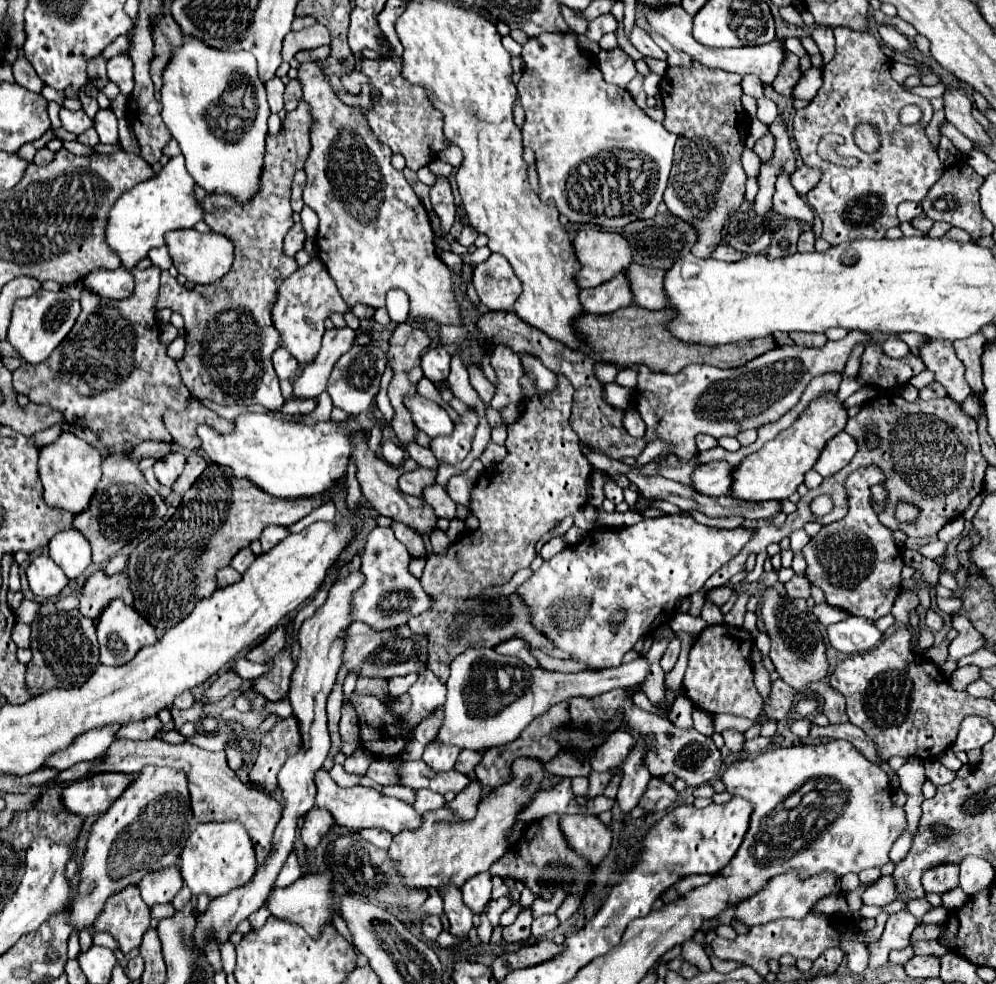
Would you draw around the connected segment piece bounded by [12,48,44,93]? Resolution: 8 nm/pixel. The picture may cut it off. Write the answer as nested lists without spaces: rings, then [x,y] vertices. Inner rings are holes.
[[[19,48],[17,60],[12,65],[12,71],[14,71],[14,79],[18,85],[26,87],[28,91],[34,91],[34,93],[40,93],[44,83],[36,77],[36,71],[32,69],[32,65],[29,61],[26,61],[23,48]]]

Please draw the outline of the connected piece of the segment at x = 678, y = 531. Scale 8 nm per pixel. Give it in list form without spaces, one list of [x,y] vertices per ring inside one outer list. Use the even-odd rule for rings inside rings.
[[[682,515],[646,519],[638,525],[620,527],[616,531],[600,527],[588,531],[580,543],[570,545],[552,559],[544,561],[542,567],[518,587],[518,593],[532,609],[534,627],[550,637],[558,649],[570,653],[576,661],[586,663],[590,669],[616,667],[640,637],[656,631],[674,617],[676,601],[680,597],[690,597],[700,591],[710,575],[736,557],[754,533],[756,527],[718,529],[706,527],[694,517]],[[612,613],[624,613],[624,621],[618,625],[618,631],[612,629]]]

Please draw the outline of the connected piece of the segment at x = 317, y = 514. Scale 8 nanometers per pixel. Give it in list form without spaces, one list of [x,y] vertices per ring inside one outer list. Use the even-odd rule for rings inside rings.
[[[328,501],[328,503],[322,503],[318,509],[314,509],[310,515],[306,515],[306,517],[302,517],[300,521],[292,523],[292,525],[288,527],[288,531],[290,531],[290,533],[300,533],[302,529],[306,529],[308,525],[312,525],[312,523],[316,523],[316,521],[334,523],[334,519],[336,519],[336,507],[334,507],[332,501]]]

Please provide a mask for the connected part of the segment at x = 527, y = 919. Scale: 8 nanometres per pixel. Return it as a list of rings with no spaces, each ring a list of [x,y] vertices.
[[[530,907],[520,909],[516,921],[508,927],[504,927],[504,941],[522,941],[526,937],[530,937],[530,925],[532,925],[532,911]]]

